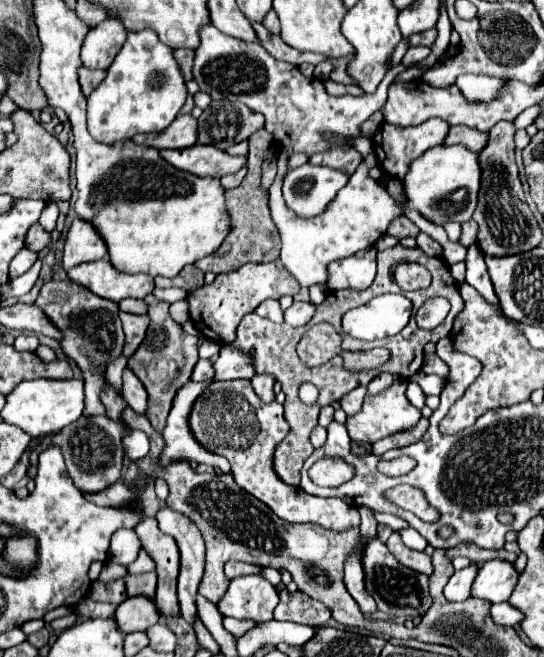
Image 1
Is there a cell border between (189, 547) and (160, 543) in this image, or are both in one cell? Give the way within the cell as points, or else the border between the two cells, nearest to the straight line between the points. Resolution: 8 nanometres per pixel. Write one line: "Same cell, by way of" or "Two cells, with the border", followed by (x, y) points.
Two cells, with the border (156, 518), (161, 532), (173, 536), (179, 547), (180, 569), (178, 571), (177, 596), (178, 603), (180, 604), (180, 617)

